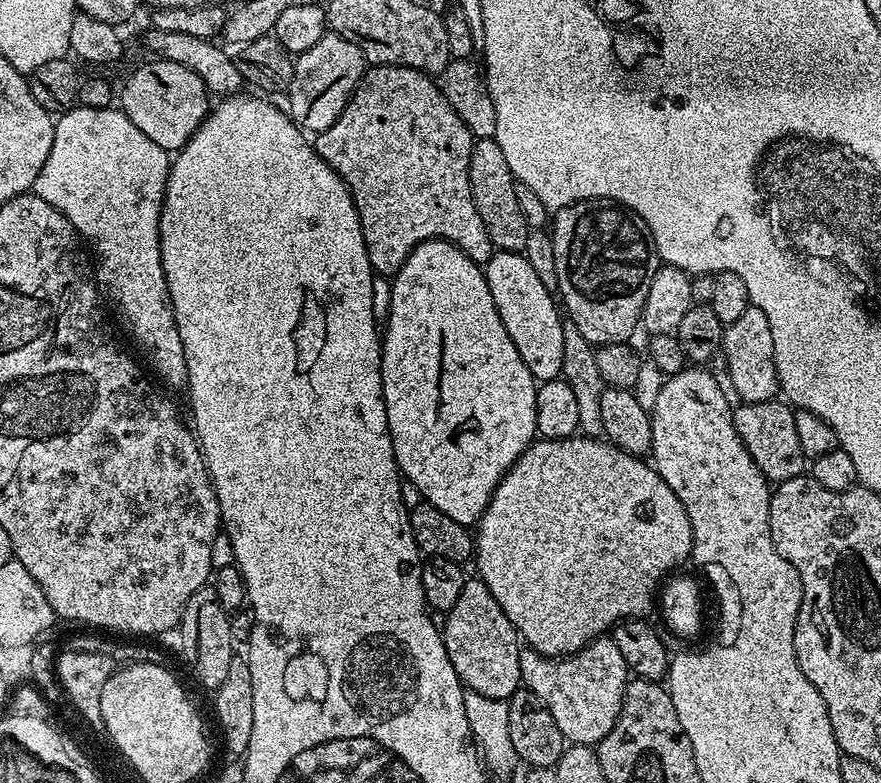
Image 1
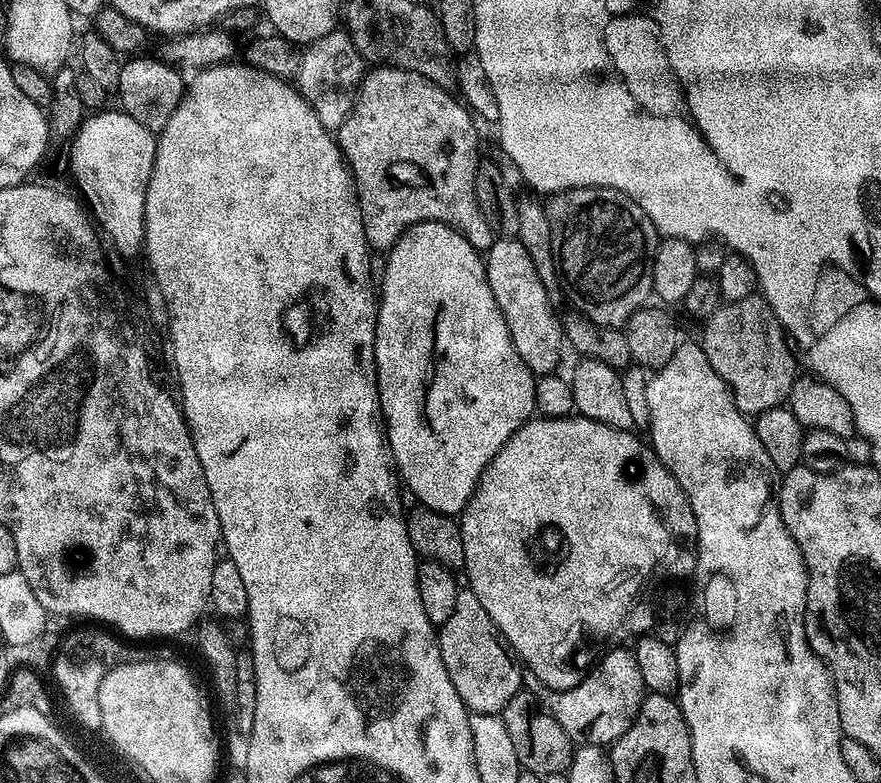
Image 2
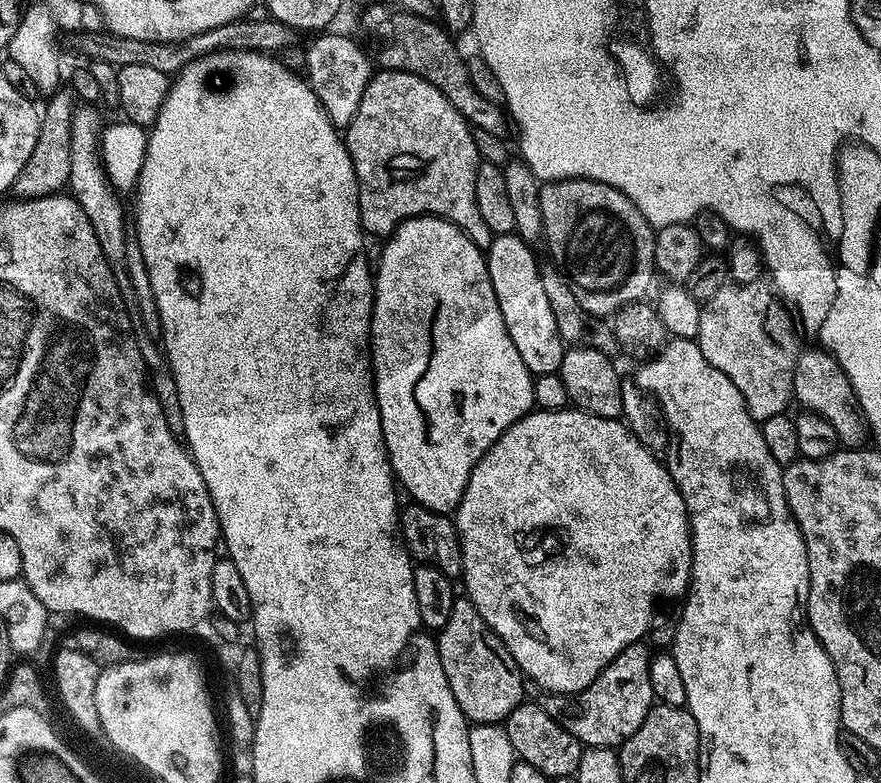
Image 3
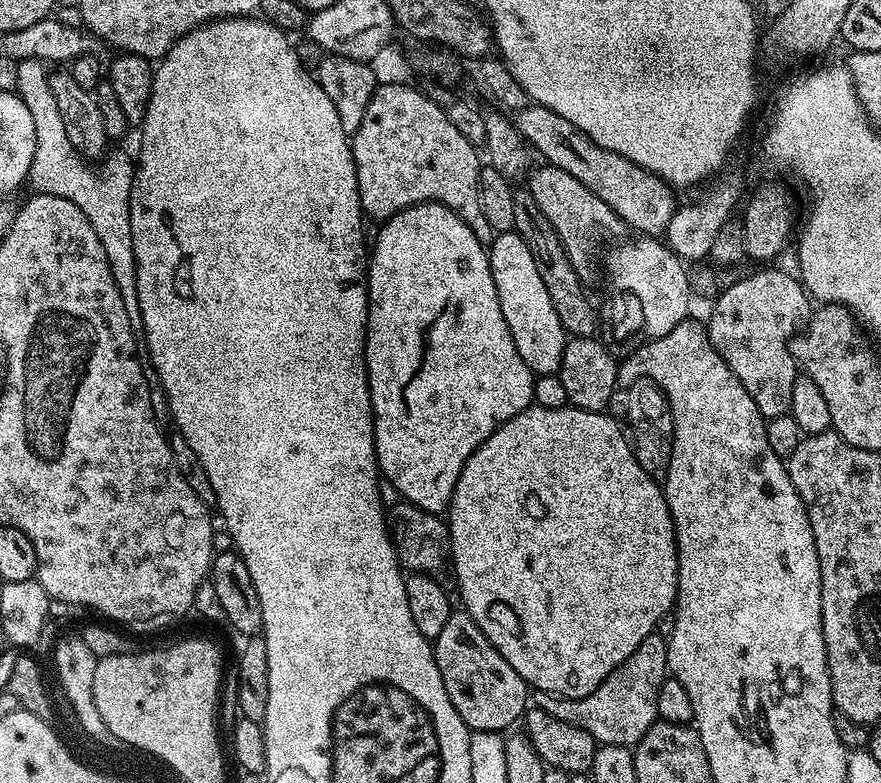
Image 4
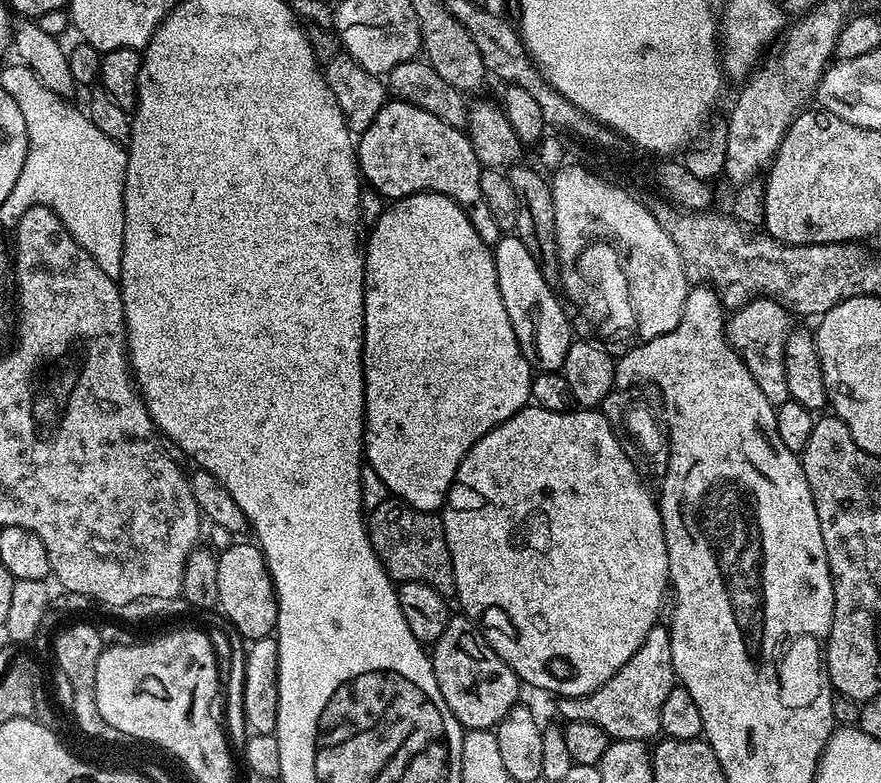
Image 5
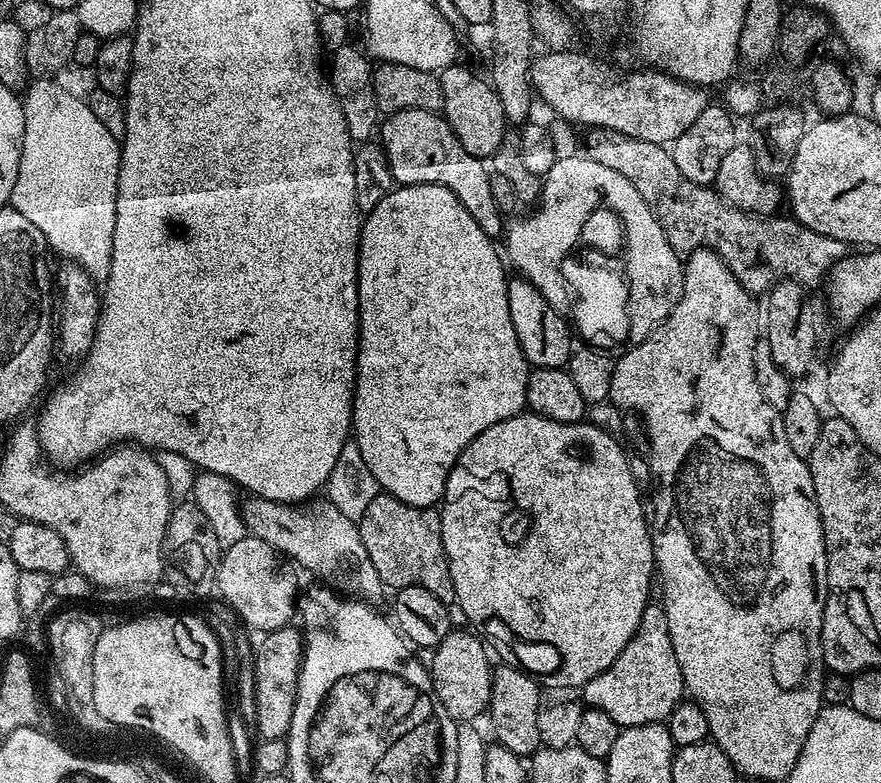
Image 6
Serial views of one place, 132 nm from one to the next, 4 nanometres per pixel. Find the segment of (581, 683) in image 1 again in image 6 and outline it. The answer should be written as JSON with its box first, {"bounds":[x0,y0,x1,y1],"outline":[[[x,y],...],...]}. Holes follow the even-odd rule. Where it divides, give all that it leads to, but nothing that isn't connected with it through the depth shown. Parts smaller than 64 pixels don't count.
{"bounds":[582,603,686,728],"outline":[[[649,603],[648,609],[642,614],[642,622],[638,622],[638,630],[634,630],[634,638],[630,638],[630,642],[626,642],[626,646],[622,650],[622,654],[618,654],[618,658],[605,670],[602,674],[598,674],[598,678],[590,678],[590,682],[586,682],[582,689],[582,699],[589,708],[597,708],[606,714],[610,714],[610,718],[614,718],[614,722],[621,728],[633,728],[634,726],[642,726],[643,724],[659,724],[667,721],[667,718],[676,707],[680,705],[681,700],[685,699],[686,689],[684,679],[682,678],[682,666],[678,666],[678,658],[674,658],[674,642],[670,638],[670,626],[666,622],[666,614],[663,607],[659,603]]]}

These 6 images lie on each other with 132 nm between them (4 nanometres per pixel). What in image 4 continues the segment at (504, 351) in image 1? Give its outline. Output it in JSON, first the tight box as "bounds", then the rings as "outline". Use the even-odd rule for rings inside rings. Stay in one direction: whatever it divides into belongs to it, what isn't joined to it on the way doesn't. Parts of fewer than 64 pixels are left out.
{"bounds":[364,204,534,514],"outline":[[[412,204],[409,208],[403,208],[401,212],[395,212],[389,220],[383,221],[379,225],[379,228],[380,233],[376,236],[376,245],[373,243],[370,248],[370,259],[368,262],[368,330],[364,333],[364,357],[366,358],[366,366],[368,367],[368,389],[370,390],[370,398],[372,399],[372,421],[374,422],[374,438],[376,439],[376,463],[382,473],[383,479],[393,483],[407,503],[418,506],[427,512],[440,514],[452,503],[454,486],[458,482],[458,478],[462,474],[462,466],[466,466],[470,454],[474,454],[474,450],[478,450],[478,446],[482,446],[482,442],[486,442],[486,438],[490,438],[490,434],[494,434],[494,430],[498,430],[498,426],[502,426],[507,420],[514,418],[522,409],[529,407],[533,403],[532,381],[534,373],[530,370],[530,366],[526,366],[526,362],[522,362],[522,354],[518,354],[518,346],[514,346],[514,338],[510,334],[510,326],[506,326],[506,318],[502,318],[502,306],[498,302],[498,290],[494,286],[494,278],[490,270],[490,262],[488,261],[485,245],[478,242],[474,230],[470,230],[470,226],[466,226],[466,222],[462,222],[462,218],[458,218],[458,214],[454,214],[449,208],[441,204]]]}

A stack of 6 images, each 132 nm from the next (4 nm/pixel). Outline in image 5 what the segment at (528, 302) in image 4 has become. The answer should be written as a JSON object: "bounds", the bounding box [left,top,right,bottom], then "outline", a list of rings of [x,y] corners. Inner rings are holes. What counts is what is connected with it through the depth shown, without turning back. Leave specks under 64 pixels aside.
{"bounds":[494,235,574,372],"outline":[[[501,235],[500,241],[494,245],[494,255],[502,306],[506,306],[506,314],[510,314],[510,326],[514,326],[522,354],[533,369],[541,372],[561,371],[574,339],[568,316],[560,305],[561,297],[552,293],[555,292],[553,285],[546,282],[538,262],[534,262],[534,254],[526,250],[519,236]]]}

